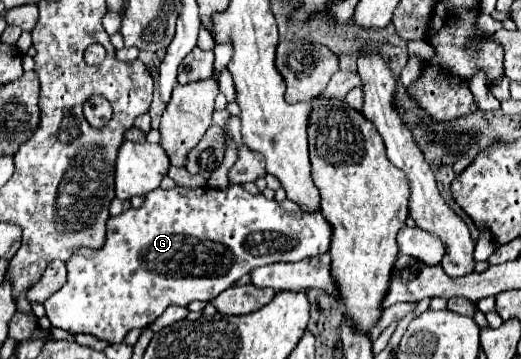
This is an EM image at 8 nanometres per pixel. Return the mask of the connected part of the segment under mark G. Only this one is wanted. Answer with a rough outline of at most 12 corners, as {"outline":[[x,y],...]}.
{"outline":[[154,189],[80,249],[54,327],[120,343],[168,305],[322,255],[262,193]]}

